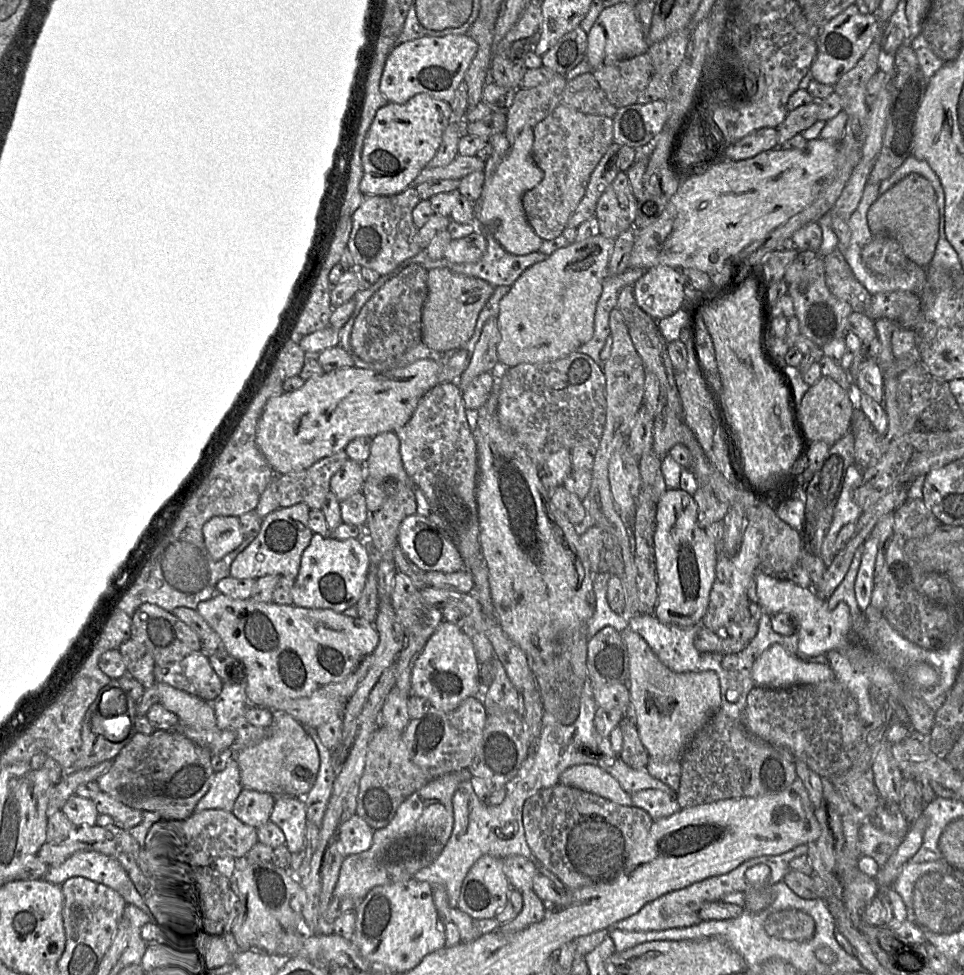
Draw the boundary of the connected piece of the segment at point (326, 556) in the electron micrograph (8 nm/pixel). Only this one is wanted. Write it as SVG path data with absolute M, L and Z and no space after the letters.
M314 533L308 547L303 551L298 575L294 579L291 589L293 605L303 608L330 609L335 612L344 612L355 606L365 587L370 569L370 555L368 546L363 540L350 538L339 540L330 536Z

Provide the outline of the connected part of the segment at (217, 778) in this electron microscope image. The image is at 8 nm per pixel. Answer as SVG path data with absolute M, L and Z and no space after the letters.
M232 759L223 771L214 773L208 791L198 801L194 813L211 809L232 812L242 789L239 765Z

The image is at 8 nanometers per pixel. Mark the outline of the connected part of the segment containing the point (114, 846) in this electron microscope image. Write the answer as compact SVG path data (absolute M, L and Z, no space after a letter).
M119 825L113 827L78 827L75 834L61 843L45 843L37 858L48 867L58 866L75 853L94 851L116 859L124 868L145 904L169 928L194 928L206 932L221 930L231 880L212 866L187 869L152 860L130 833Z

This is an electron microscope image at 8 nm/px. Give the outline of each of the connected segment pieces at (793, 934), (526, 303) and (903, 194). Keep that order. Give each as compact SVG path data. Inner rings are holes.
M797 909L774 912L765 922L765 930L770 936L786 940L809 940L813 937L815 928L814 919Z
M601 235L590 237L555 251L546 260L521 274L499 303L500 341L497 352L501 368L559 360L576 352L592 338L596 305L602 292L603 281L610 275L608 264L613 248L613 239Z
M909 174L879 195L867 214L873 236L896 240L906 257L921 267L927 267L935 255L939 240L940 214L937 196L931 183L919 174Z

